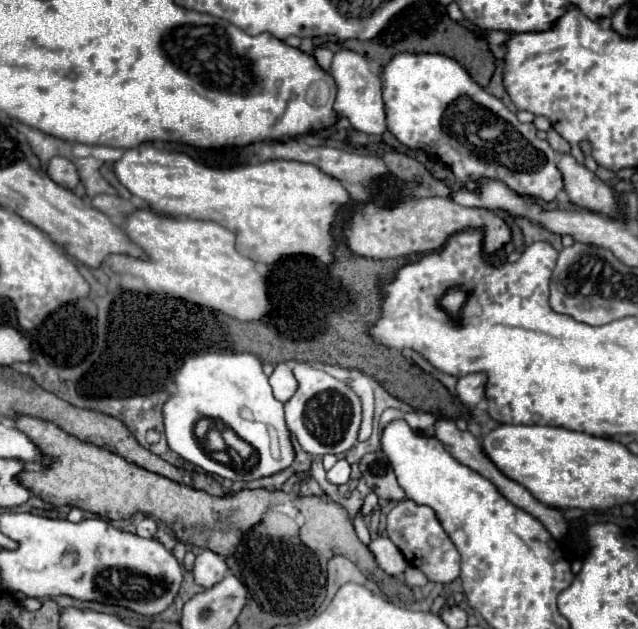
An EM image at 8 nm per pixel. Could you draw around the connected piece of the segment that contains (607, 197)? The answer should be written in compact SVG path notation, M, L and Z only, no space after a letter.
M560 154L558 170L562 172L564 192L572 204L592 212L604 212L606 216L618 214L618 204L612 188L584 164L578 164L572 154Z

